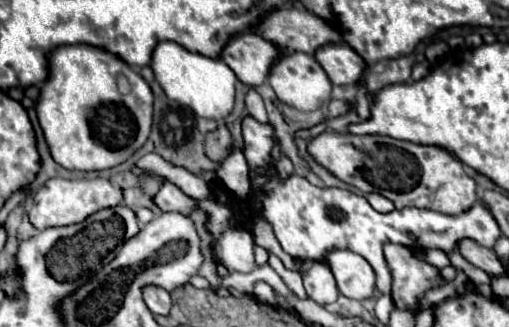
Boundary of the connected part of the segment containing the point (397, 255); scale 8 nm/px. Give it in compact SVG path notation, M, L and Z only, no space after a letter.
M387 243L385 261L393 278L392 298L399 309L411 309L427 289L439 287L439 269L427 265L421 255L409 247Z

